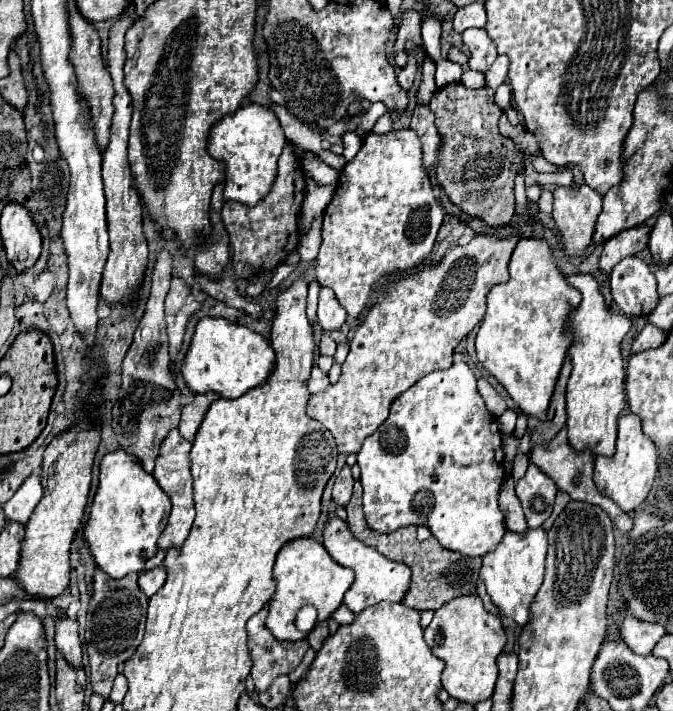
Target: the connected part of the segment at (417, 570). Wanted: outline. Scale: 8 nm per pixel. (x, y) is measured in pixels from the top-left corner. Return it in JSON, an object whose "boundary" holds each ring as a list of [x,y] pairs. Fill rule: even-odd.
{"boundary":[[[355,482],[353,488],[353,498],[347,504],[347,524],[351,534],[355,534],[355,538],[359,538],[363,544],[379,550],[385,558],[389,560],[397,560],[407,564],[413,570],[413,580],[411,580],[411,588],[403,600],[405,606],[423,612],[423,610],[437,610],[443,604],[451,602],[453,598],[465,596],[465,594],[475,594],[477,588],[477,580],[479,580],[479,568],[481,568],[481,560],[469,558],[469,556],[459,556],[459,552],[451,552],[441,548],[441,544],[431,536],[425,542],[419,542],[415,536],[415,526],[407,526],[407,528],[399,528],[393,534],[377,534],[373,532],[363,516],[363,506],[361,506],[361,482]],[[459,562],[459,566],[455,566]]]}

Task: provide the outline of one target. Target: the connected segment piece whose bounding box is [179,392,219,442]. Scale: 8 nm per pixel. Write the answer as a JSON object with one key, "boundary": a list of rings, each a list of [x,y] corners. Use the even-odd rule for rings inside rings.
{"boundary":[[[215,392],[197,394],[191,404],[183,406],[181,422],[179,422],[179,432],[181,432],[183,438],[187,438],[189,442],[195,440],[195,432],[199,430],[199,424],[203,422],[203,416],[207,414],[207,408],[209,408],[215,400],[219,400],[219,396],[217,396]]]}

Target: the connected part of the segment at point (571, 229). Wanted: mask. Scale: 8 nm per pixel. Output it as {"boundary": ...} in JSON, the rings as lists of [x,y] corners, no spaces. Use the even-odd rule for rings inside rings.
{"boundary":[[[587,184],[583,186],[571,186],[571,188],[557,188],[553,192],[553,220],[563,240],[563,250],[567,256],[585,256],[585,250],[593,244],[593,232],[595,232],[595,220],[601,212],[601,196]]]}

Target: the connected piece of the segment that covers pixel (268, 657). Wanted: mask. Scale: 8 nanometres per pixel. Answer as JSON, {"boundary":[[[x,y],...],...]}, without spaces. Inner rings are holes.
{"boundary":[[[267,606],[249,618],[247,632],[249,632],[249,650],[253,658],[251,676],[255,680],[255,690],[263,692],[267,686],[281,674],[289,674],[293,668],[299,666],[303,654],[309,650],[307,640],[299,642],[279,642],[273,634],[265,628]]]}

